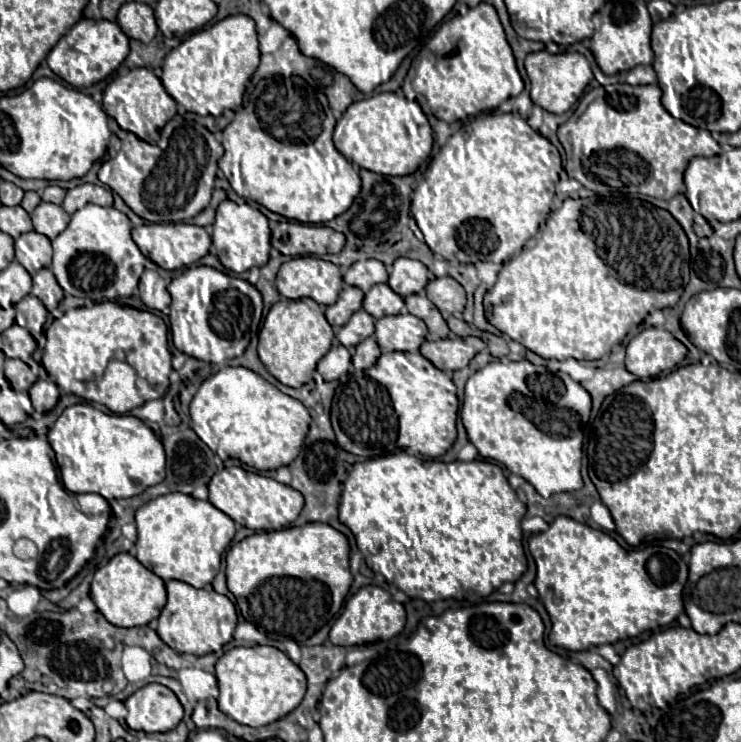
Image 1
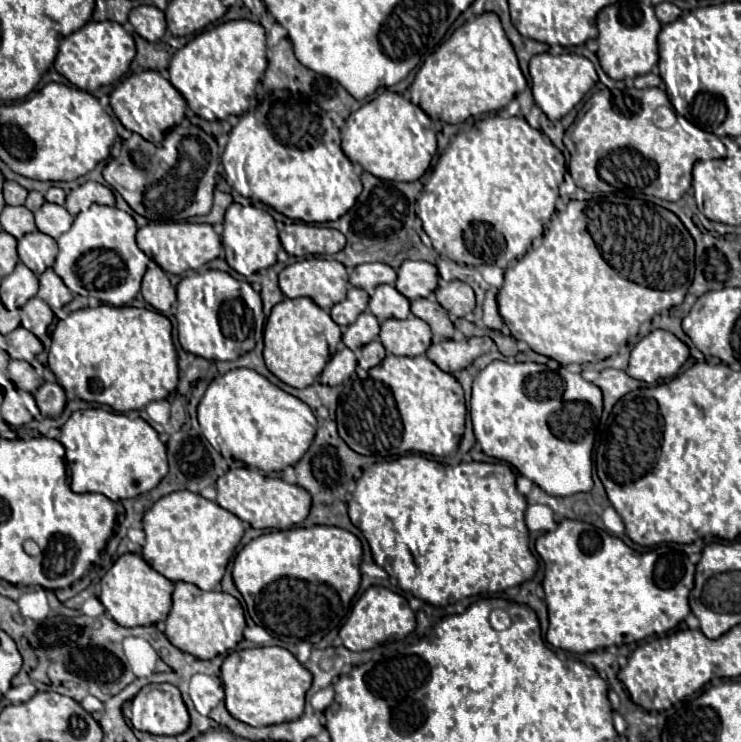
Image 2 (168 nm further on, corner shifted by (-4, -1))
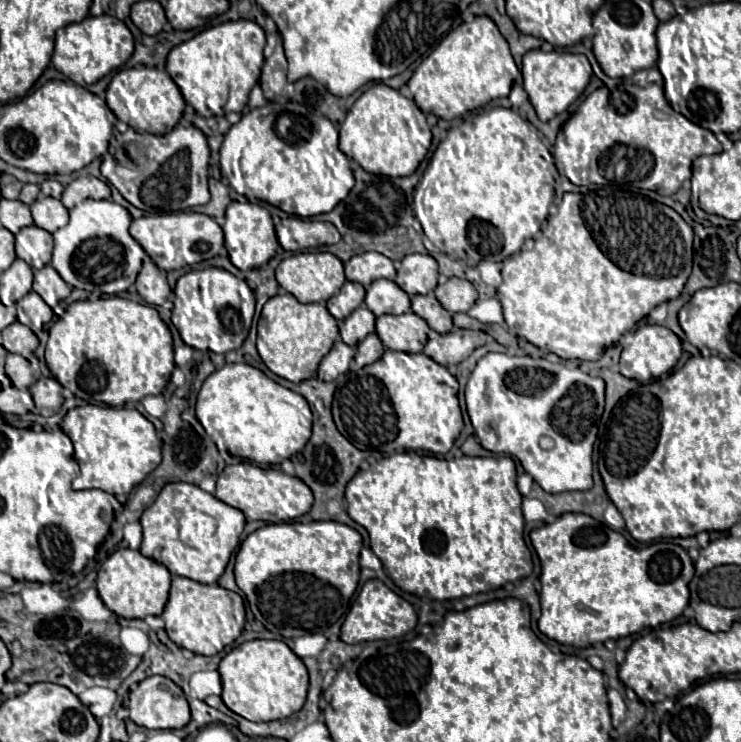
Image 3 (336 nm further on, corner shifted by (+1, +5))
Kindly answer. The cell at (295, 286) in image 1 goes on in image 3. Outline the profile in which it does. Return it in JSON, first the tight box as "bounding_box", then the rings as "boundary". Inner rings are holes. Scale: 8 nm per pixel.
{"bounding_box":[276,251,346,303],"boundary":[[[322,251],[294,253],[292,257],[286,257],[276,269],[276,279],[280,287],[292,293],[300,303],[324,303],[330,297],[334,297],[346,281],[342,261],[332,253],[322,253]]]}

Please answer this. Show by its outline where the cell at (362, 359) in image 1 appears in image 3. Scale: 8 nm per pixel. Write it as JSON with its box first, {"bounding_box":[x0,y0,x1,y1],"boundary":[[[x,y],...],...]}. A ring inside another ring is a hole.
{"bounding_box":[356,333,384,367],"boundary":[[[370,333],[362,343],[358,343],[356,347],[356,363],[360,367],[364,365],[370,365],[374,361],[378,361],[384,353],[384,347],[382,347],[382,341],[376,333]]]}

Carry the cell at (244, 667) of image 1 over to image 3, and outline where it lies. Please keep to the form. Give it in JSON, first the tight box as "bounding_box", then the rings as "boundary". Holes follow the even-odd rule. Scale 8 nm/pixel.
{"bounding_box":[220,639,308,721],"boundary":[[[254,639],[234,647],[220,661],[222,699],[226,707],[248,721],[286,719],[302,709],[308,693],[308,669],[282,641]]]}

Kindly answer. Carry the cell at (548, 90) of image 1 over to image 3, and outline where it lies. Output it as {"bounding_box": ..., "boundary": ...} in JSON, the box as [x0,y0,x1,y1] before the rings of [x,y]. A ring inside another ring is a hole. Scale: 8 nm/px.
{"bounding_box":[522,49,592,121],"boundary":[[[536,49],[526,53],[522,59],[523,87],[540,121],[550,121],[558,113],[564,113],[582,95],[582,91],[590,83],[590,77],[592,77],[592,67],[583,54]]]}

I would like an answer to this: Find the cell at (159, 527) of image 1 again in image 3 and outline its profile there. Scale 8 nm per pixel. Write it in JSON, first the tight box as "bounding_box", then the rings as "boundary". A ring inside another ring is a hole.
{"bounding_box":[140,483,246,583],"boundary":[[[168,483],[162,487],[162,491],[154,499],[154,503],[148,509],[144,509],[140,523],[142,523],[142,531],[144,531],[144,539],[142,539],[142,547],[140,547],[142,555],[164,565],[172,575],[188,577],[198,583],[216,583],[218,577],[224,573],[234,549],[240,543],[240,535],[242,535],[246,521],[244,521],[242,511],[226,505],[224,501],[216,499],[212,493],[202,491],[198,485]]]}

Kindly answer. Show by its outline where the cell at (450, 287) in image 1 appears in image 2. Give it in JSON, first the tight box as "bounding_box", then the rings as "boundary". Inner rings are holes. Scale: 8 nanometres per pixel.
{"bounding_box":[435,281,475,317],"boundary":[[[449,281],[447,285],[437,287],[435,297],[447,313],[457,317],[465,317],[475,309],[475,293],[463,281]]]}

